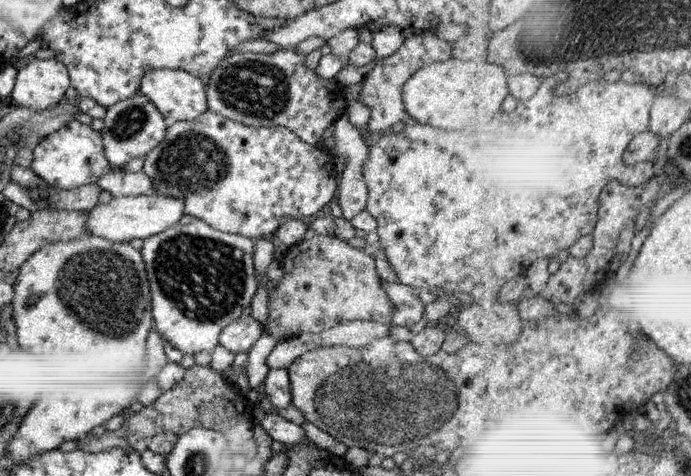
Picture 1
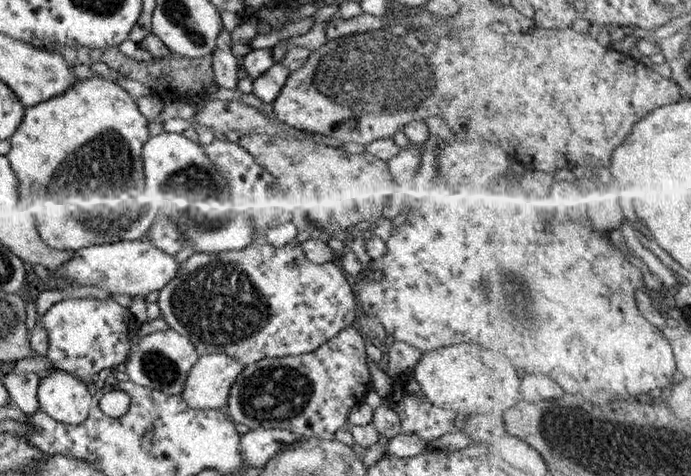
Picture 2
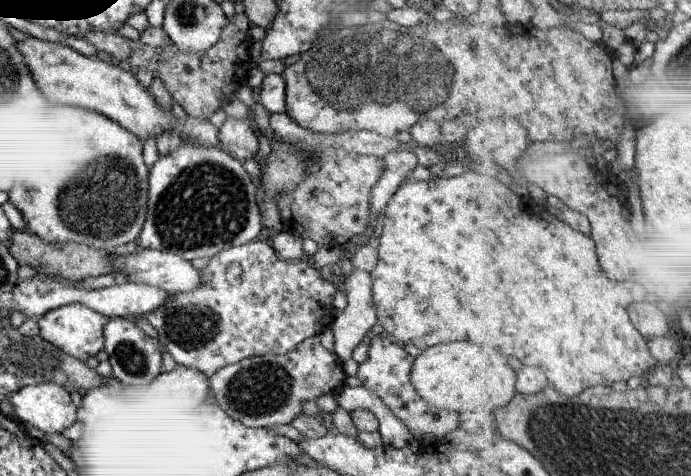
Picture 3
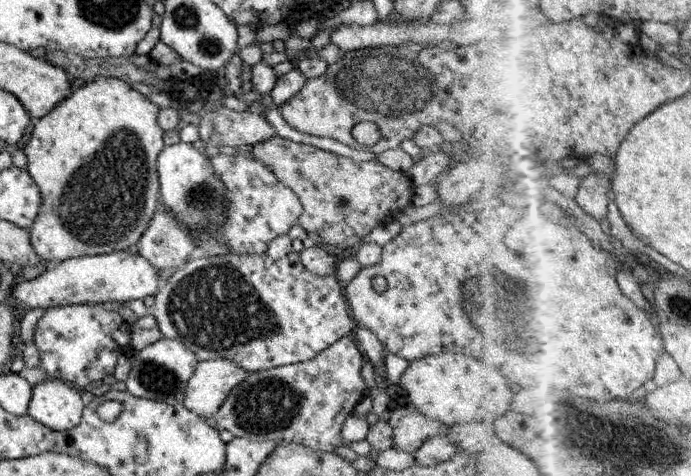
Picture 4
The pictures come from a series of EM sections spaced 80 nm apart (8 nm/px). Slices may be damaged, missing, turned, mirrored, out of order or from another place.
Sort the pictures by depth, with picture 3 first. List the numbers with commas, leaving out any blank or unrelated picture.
3, 1, 2, 4

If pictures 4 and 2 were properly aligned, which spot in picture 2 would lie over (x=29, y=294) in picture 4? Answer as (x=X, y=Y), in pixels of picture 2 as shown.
(x=38, y=285)

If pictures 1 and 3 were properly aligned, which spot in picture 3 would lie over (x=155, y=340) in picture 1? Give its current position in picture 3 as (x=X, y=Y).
(x=152, y=143)

